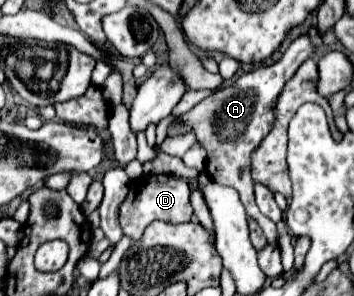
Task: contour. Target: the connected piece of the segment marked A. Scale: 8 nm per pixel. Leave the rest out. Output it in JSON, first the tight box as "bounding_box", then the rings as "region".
{"bounding_box":[180,33,316,245],"region":[[[308,33],[300,35],[296,41],[290,43],[290,47],[286,49],[280,61],[244,73],[240,79],[236,79],[236,83],[218,89],[214,95],[206,97],[194,109],[190,109],[180,117],[180,121],[186,121],[192,127],[192,131],[198,137],[198,143],[208,149],[216,167],[212,179],[220,185],[230,185],[240,193],[240,201],[244,203],[248,217],[262,227],[270,245],[276,243],[276,225],[274,221],[264,217],[254,203],[250,161],[254,149],[258,149],[258,145],[262,143],[262,137],[266,137],[266,133],[270,133],[270,129],[274,127],[274,105],[278,95],[282,93],[282,87],[296,73],[296,69],[314,53],[316,53],[316,45],[312,43],[312,37]]]}

